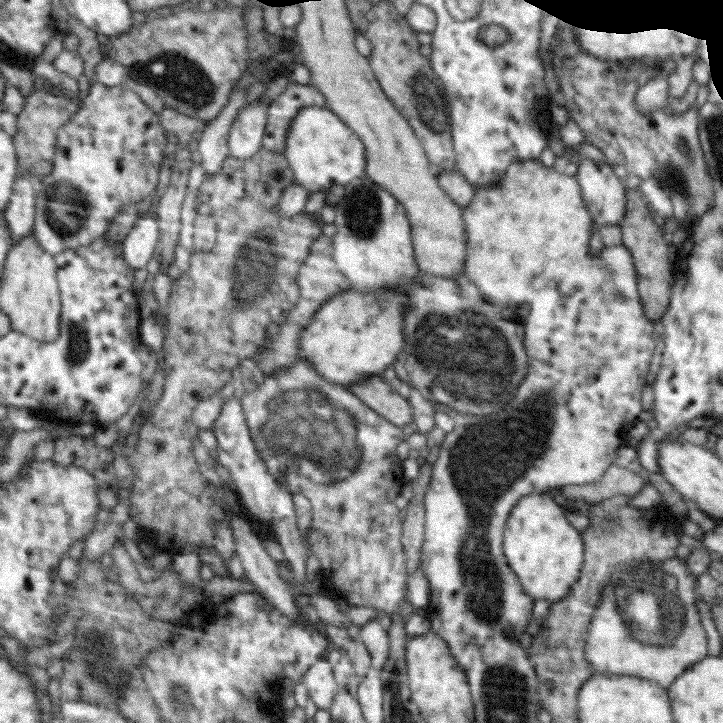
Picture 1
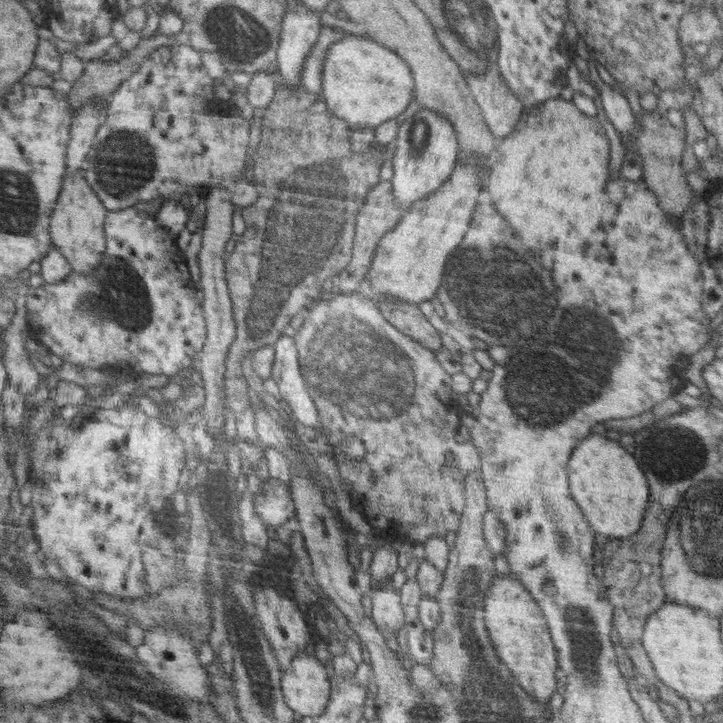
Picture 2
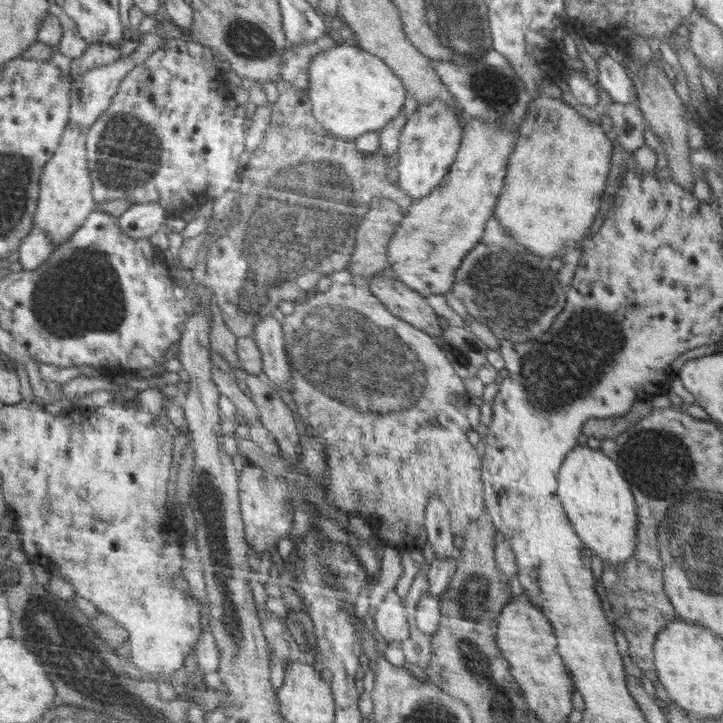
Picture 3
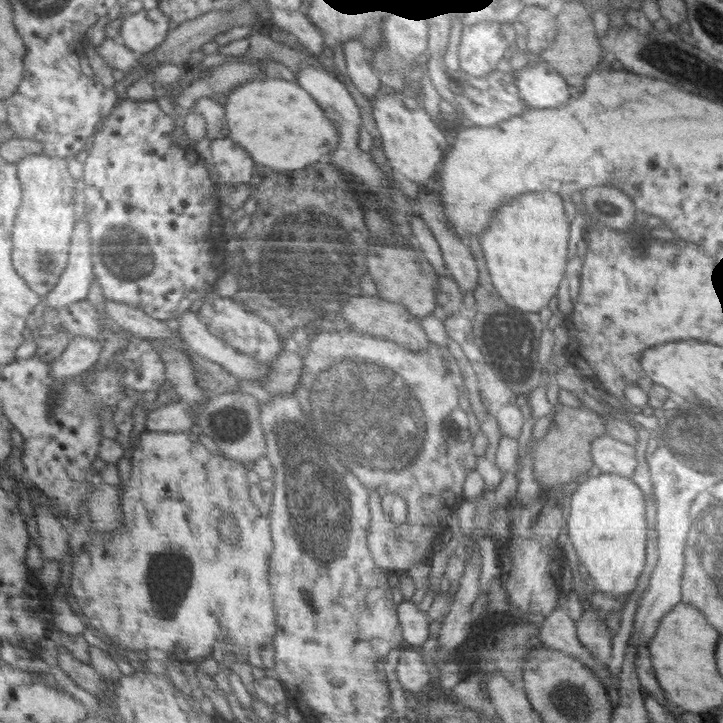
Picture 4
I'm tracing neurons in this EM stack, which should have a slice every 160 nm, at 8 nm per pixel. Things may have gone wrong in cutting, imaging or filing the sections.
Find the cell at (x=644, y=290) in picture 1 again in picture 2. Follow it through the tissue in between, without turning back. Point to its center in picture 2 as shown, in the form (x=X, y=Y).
(x=662, y=147)

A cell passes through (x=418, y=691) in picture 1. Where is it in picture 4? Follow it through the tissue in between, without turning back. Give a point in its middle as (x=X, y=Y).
(x=579, y=714)

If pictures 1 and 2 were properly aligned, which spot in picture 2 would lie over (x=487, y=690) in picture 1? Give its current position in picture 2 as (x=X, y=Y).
(x=564, y=624)

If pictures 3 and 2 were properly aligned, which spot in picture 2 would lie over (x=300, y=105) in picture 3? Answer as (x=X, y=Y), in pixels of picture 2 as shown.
(x=300, y=95)

